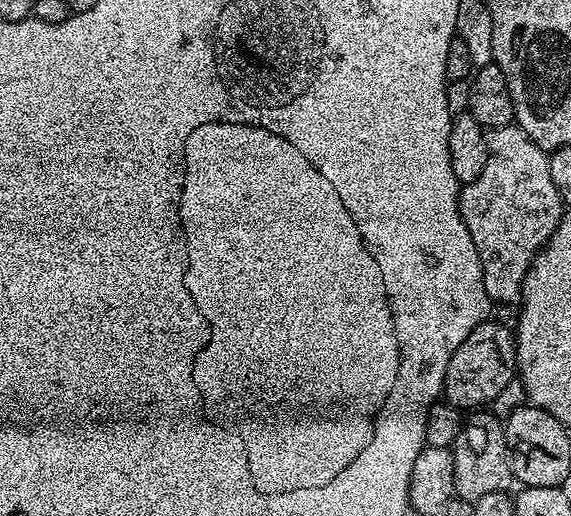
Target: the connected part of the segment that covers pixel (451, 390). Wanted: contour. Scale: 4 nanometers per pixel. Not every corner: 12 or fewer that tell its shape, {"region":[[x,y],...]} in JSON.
{"region":[[486,319],[448,361],[443,395],[477,409],[513,380],[508,328]]}

